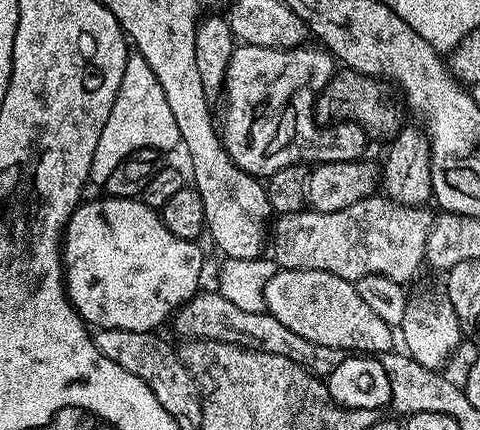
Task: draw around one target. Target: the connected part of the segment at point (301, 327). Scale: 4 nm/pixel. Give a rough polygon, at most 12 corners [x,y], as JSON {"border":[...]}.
{"border":[[279,269],[266,312],[312,343],[392,352],[392,326],[352,282]]}

